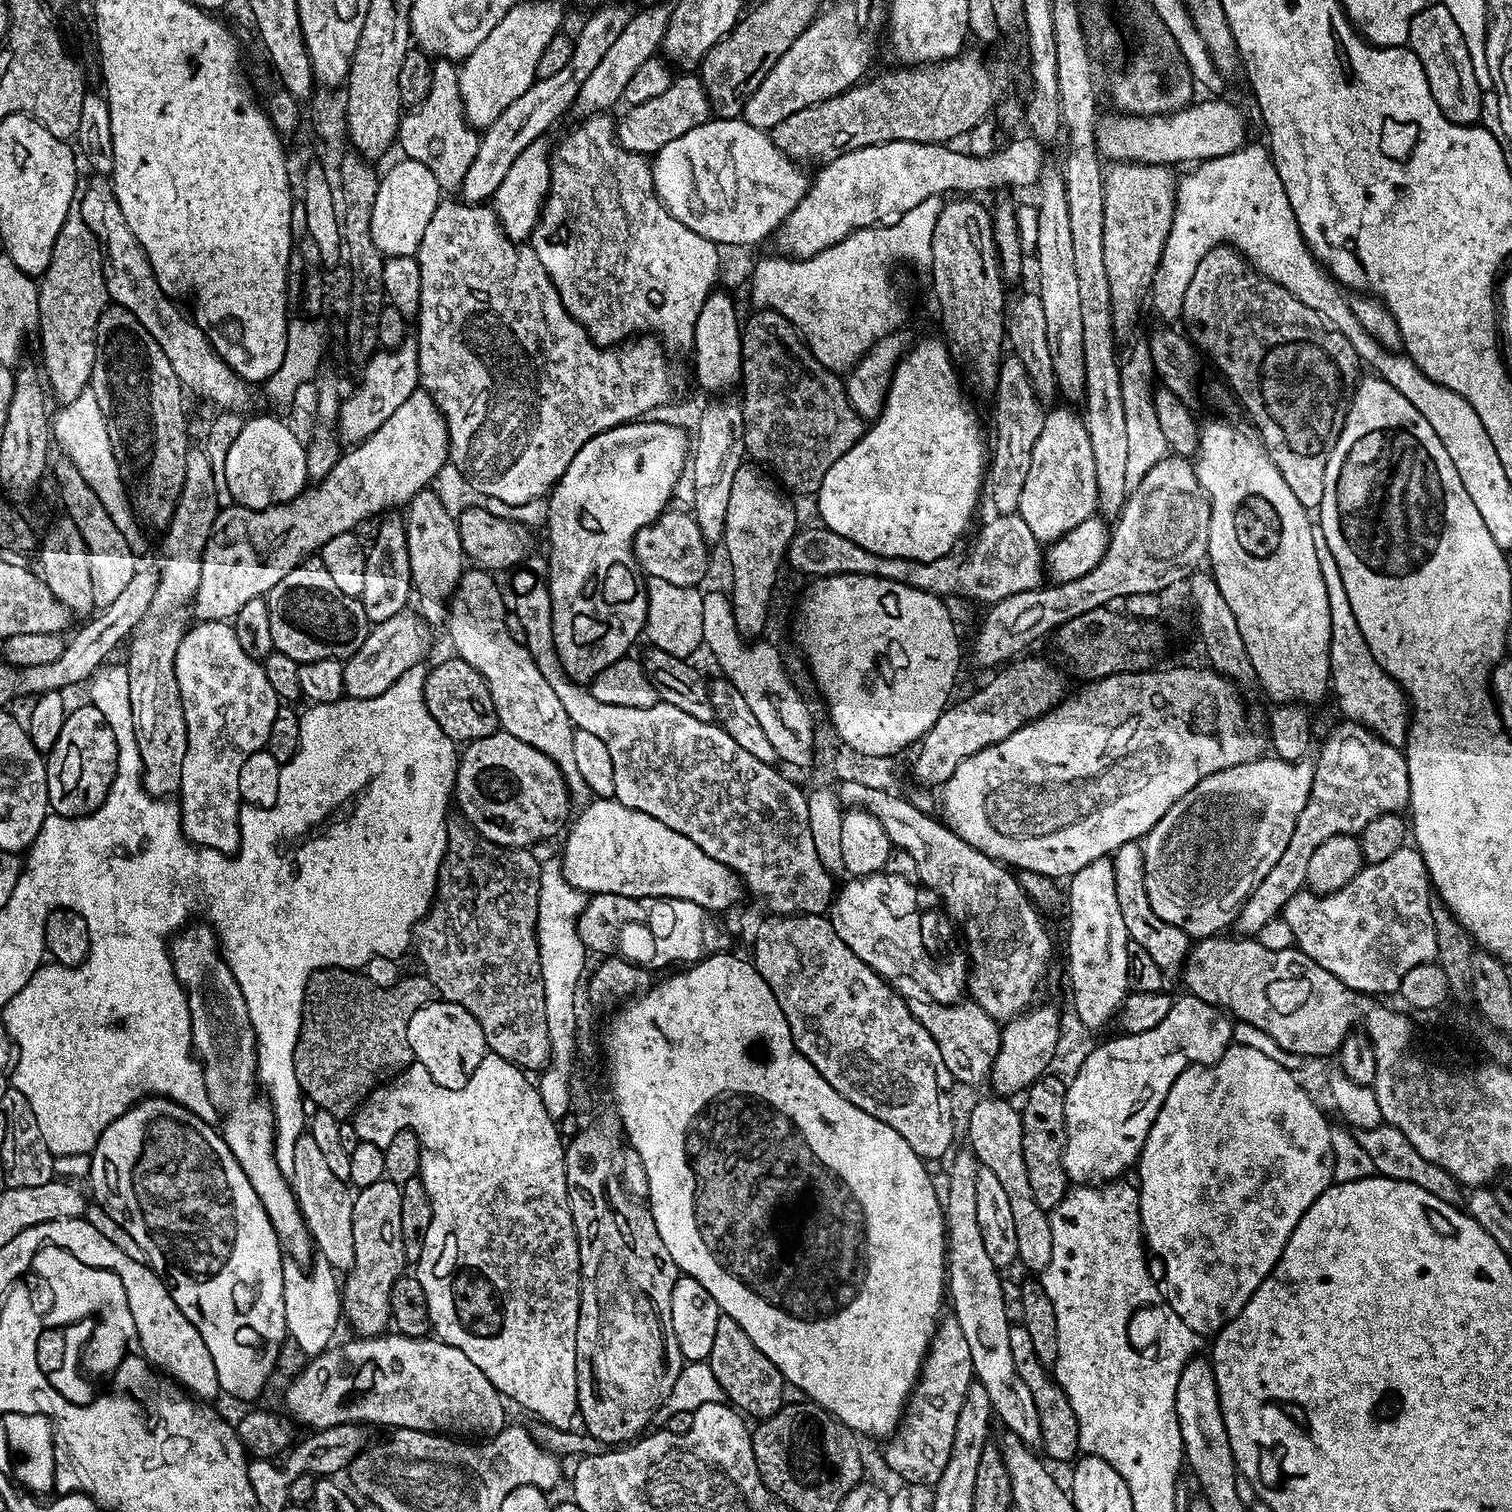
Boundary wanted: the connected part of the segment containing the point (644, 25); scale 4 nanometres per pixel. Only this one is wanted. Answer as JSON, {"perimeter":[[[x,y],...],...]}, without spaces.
{"perimeter":[[[667,7],[648,8],[645,12],[636,12],[630,16],[626,28],[615,39],[614,46],[611,46],[610,50],[603,55],[602,62],[594,69],[594,74],[590,74],[586,82],[582,82],[578,104],[579,107],[585,108],[585,113],[604,114],[612,110],[608,108],[623,101],[626,86],[629,85],[630,79],[637,73],[638,68],[661,51],[669,13]]]}

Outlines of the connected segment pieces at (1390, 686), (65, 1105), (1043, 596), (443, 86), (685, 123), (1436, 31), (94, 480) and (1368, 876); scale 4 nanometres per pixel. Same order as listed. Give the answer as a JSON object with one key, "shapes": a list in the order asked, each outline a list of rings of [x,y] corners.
{"shapes":[[[[1313,523],[1310,534],[1314,537],[1314,550],[1318,553],[1318,562],[1322,566],[1322,579],[1326,581],[1326,598],[1330,598],[1330,688],[1338,699],[1344,703],[1344,712],[1349,721],[1369,728],[1390,746],[1403,749],[1408,740],[1410,708],[1406,703],[1403,690],[1395,680],[1389,678],[1378,666],[1362,630],[1358,630],[1358,618],[1350,610],[1350,598],[1346,598],[1346,586],[1342,586],[1342,574],[1338,574],[1338,560],[1330,554],[1330,542],[1322,534],[1322,526]]],[[[123,663],[111,666],[105,666],[92,677],[90,683],[87,685],[88,696],[87,699],[99,710],[102,714],[102,718],[106,718],[106,722],[110,726],[110,730],[114,730],[114,742],[118,746],[118,762],[116,763],[116,777],[112,779],[112,785],[110,790],[106,794],[106,798],[102,802],[102,806],[98,810],[94,810],[88,816],[57,816],[55,814],[49,814],[45,818],[43,831],[37,835],[35,841],[33,841],[30,848],[26,852],[26,866],[20,869],[20,883],[18,885],[18,892],[21,897],[24,898],[47,898],[52,901],[53,905],[56,906],[67,906],[72,909],[73,912],[82,914],[82,918],[86,922],[86,930],[90,934],[90,950],[88,951],[88,957],[85,958],[78,966],[68,968],[64,964],[58,964],[55,962],[45,963],[39,970],[34,974],[34,978],[30,978],[30,982],[26,982],[26,986],[22,986],[22,990],[18,990],[18,994],[14,994],[14,998],[10,998],[10,1002],[3,1005],[2,1012],[2,1023],[6,1026],[8,1035],[12,1038],[15,1051],[18,1055],[14,1060],[14,1067],[10,1072],[10,1084],[11,1087],[16,1088],[22,1094],[26,1094],[26,1102],[30,1102],[30,1106],[34,1109],[34,1114],[38,1118],[38,1127],[42,1130],[42,1139],[46,1141],[46,1146],[52,1151],[52,1155],[56,1157],[56,1176],[63,1178],[68,1182],[80,1182],[80,1179],[87,1177],[92,1171],[92,1158],[89,1153],[96,1147],[96,1144],[100,1141],[100,1135],[106,1130],[106,1126],[110,1126],[110,1122],[114,1122],[114,1118],[118,1118],[122,1114],[126,1114],[134,1107],[136,1101],[145,1099],[146,1094],[153,1096],[162,1096],[165,1100],[173,1100],[188,1108],[192,1112],[195,1112],[197,1116],[207,1117],[210,1112],[210,1105],[208,1103],[208,1091],[204,1085],[204,1069],[200,1067],[199,1060],[196,1059],[192,1050],[192,1023],[190,1022],[190,1006],[188,1005],[188,995],[184,992],[184,987],[178,982],[178,978],[174,974],[172,969],[172,958],[170,955],[170,937],[181,931],[193,919],[192,915],[196,912],[196,900],[200,904],[204,904],[204,912],[207,923],[210,925],[213,932],[216,933],[216,939],[222,949],[222,955],[224,961],[230,966],[230,970],[234,974],[234,978],[238,982],[238,986],[242,990],[242,998],[246,998],[246,1010],[250,1014],[250,1022],[252,1023],[252,1029],[256,1035],[256,1074],[261,1085],[264,1084],[268,1087],[268,1093],[266,1093],[267,1099],[272,1105],[272,1117],[276,1119],[276,1161],[278,1166],[284,1173],[291,1173],[292,1167],[294,1166],[294,1146],[298,1142],[300,1136],[305,1135],[306,1132],[306,1112],[304,1116],[304,1104],[306,1105],[306,1097],[300,1090],[300,1083],[298,1078],[294,1074],[294,1050],[296,1049],[296,1039],[300,1033],[300,1015],[304,1013],[304,988],[308,985],[308,980],[312,976],[312,973],[320,971],[321,968],[350,968],[353,970],[360,970],[370,962],[375,955],[381,955],[384,958],[390,958],[396,960],[400,958],[400,955],[404,951],[409,951],[410,945],[413,943],[412,931],[416,928],[416,921],[420,917],[425,916],[428,913],[428,907],[431,906],[432,900],[436,897],[436,879],[440,873],[440,867],[444,861],[444,851],[448,848],[448,835],[446,834],[446,826],[448,825],[448,817],[450,815],[450,801],[454,796],[454,789],[456,787],[456,766],[458,763],[458,744],[457,741],[452,740],[446,734],[442,734],[442,726],[438,726],[438,722],[434,722],[434,718],[430,714],[430,710],[426,706],[424,701],[424,687],[426,686],[426,678],[428,677],[425,665],[419,663],[414,665],[410,670],[406,670],[406,674],[402,674],[402,678],[398,678],[394,682],[394,686],[390,686],[386,690],[386,694],[378,694],[378,698],[366,698],[365,700],[349,700],[347,698],[341,698],[336,701],[335,704],[322,704],[319,705],[318,712],[320,712],[321,724],[308,724],[307,719],[300,719],[299,722],[299,748],[297,749],[295,756],[292,757],[288,764],[281,765],[279,772],[279,782],[283,787],[278,794],[276,799],[275,808],[265,808],[263,810],[257,810],[255,808],[245,807],[242,812],[242,846],[237,848],[234,854],[225,854],[214,850],[213,848],[201,848],[193,844],[187,836],[184,835],[182,826],[180,825],[180,806],[175,799],[172,798],[161,798],[158,796],[151,796],[146,789],[144,789],[144,783],[140,775],[142,774],[142,758],[138,754],[138,742],[134,738],[134,722],[132,721],[132,711],[130,710],[130,674],[128,673],[127,667]]],[[[1175,454],[1165,456],[1162,462],[1158,462],[1158,466],[1146,473],[1146,478],[1142,478],[1136,488],[1129,491],[1115,524],[1108,538],[1105,556],[1084,577],[1065,584],[1052,582],[1048,584],[1049,588],[1041,586],[1022,594],[1010,594],[1010,598],[1002,598],[985,611],[988,613],[985,614],[984,621],[976,632],[976,641],[972,644],[972,656],[978,667],[995,669],[1003,666],[1027,653],[1027,648],[1035,640],[1042,639],[1047,632],[1048,635],[1055,633],[1057,628],[1070,622],[1070,618],[1078,618],[1095,608],[1111,605],[1111,600],[1123,601],[1132,594],[1163,593],[1163,588],[1178,583],[1180,579],[1181,583],[1189,573],[1199,569],[1208,555],[1210,502],[1198,482],[1193,461]]],[[[437,59],[432,66],[432,77],[430,78],[430,94],[421,104],[409,107],[400,117],[400,134],[398,137],[398,148],[401,148],[403,155],[410,160],[422,162],[434,178],[438,178],[438,186],[442,190],[459,189],[466,178],[466,170],[474,162],[478,154],[481,133],[468,123],[464,116],[464,107],[462,106],[462,94],[460,93],[460,70],[453,61]]],[[[699,75],[679,76],[673,79],[668,89],[658,97],[650,98],[641,105],[627,109],[621,120],[615,121],[616,140],[626,150],[641,154],[655,154],[666,142],[674,142],[674,138],[682,138],[686,130],[694,130],[694,126],[702,126],[710,119],[710,107],[707,91]]],[[[1434,2],[1414,16],[1410,24],[1408,46],[1422,62],[1431,94],[1443,116],[1456,125],[1477,123],[1481,119],[1484,90],[1478,86],[1474,76],[1473,62],[1470,61],[1462,32],[1443,2]]],[[[91,390],[78,394],[78,398],[67,401],[60,409],[55,409],[50,420],[50,432],[58,443],[64,447],[63,455],[86,478],[86,486],[98,494],[98,502],[106,506],[106,514],[114,521],[114,526],[122,530],[126,542],[133,552],[143,553],[144,536],[142,525],[136,518],[128,499],[128,490],[124,477],[120,475],[120,467],[114,458],[114,450],[110,446],[110,434],[106,430],[106,422],[102,418],[102,409],[98,407],[98,398],[94,398]]],[[[1405,846],[1390,854],[1386,862],[1365,863],[1360,873],[1337,892],[1317,894],[1311,890],[1301,890],[1294,893],[1284,903],[1282,918],[1290,926],[1295,947],[1318,962],[1322,970],[1330,970],[1330,974],[1334,974],[1334,978],[1338,978],[1347,988],[1365,994],[1395,993],[1402,978],[1410,974],[1414,966],[1435,961],[1434,918],[1430,918],[1433,898],[1422,854],[1415,847]]]]}

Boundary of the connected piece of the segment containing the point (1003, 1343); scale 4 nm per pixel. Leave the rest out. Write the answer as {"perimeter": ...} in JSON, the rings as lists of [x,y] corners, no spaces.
{"perimeter":[[[963,1150],[956,1157],[951,1157],[952,1165],[948,1168],[948,1196],[943,1197],[944,1226],[948,1237],[946,1263],[946,1296],[950,1301],[950,1312],[958,1318],[962,1326],[962,1335],[970,1345],[970,1358],[975,1379],[986,1386],[990,1394],[992,1410],[997,1421],[1008,1427],[1011,1435],[1029,1446],[1039,1445],[1040,1419],[1034,1398],[1026,1387],[1026,1382],[1018,1378],[1014,1370],[1014,1357],[1010,1354],[1010,1330],[1008,1304],[1004,1301],[1004,1284],[1000,1281],[1001,1269],[990,1262],[986,1255],[986,1246],[982,1242],[982,1229],[978,1227],[978,1205],[974,1182],[980,1165],[976,1155],[970,1150]]]}

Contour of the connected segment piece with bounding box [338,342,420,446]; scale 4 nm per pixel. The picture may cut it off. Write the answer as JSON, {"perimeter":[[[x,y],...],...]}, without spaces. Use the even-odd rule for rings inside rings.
{"perimeter":[[[405,342],[398,348],[380,350],[373,355],[367,364],[363,365],[364,377],[360,385],[352,393],[345,395],[340,402],[340,414],[338,417],[338,436],[345,445],[355,446],[365,440],[410,394],[414,394],[420,388],[420,367],[416,357],[415,343]]]}

